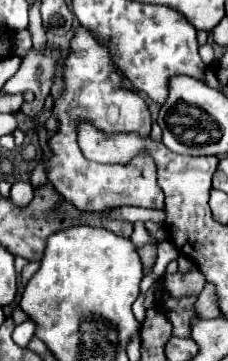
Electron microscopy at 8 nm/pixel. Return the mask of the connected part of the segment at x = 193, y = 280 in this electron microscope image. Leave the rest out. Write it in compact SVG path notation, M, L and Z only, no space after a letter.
M194 266L188 272L176 272L176 274L166 274L164 276L164 286L166 290L170 290L176 298L180 298L182 294L200 294L200 290L204 288L204 274Z

